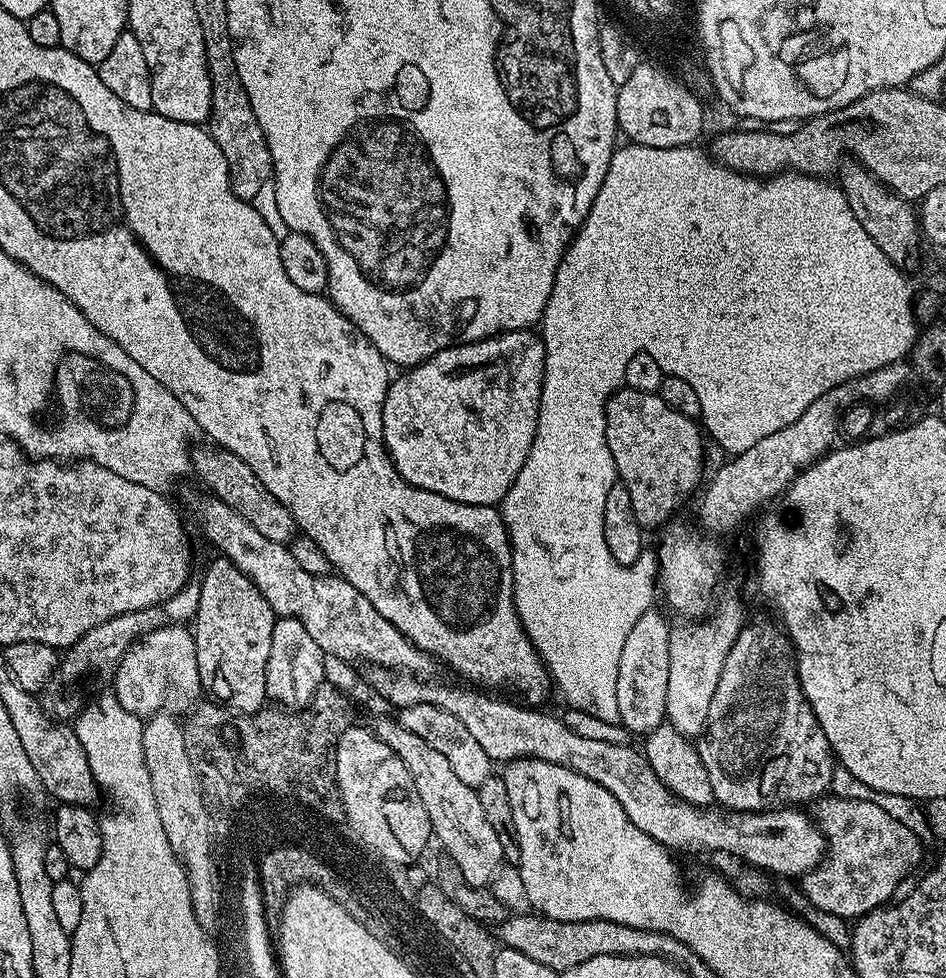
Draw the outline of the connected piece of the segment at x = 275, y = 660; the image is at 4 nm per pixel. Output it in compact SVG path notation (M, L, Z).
M293 616L279 617L274 626L274 638L270 638L270 658L266 662L266 690L268 700L284 710L307 708L316 689L325 683L324 651L310 638L306 626Z

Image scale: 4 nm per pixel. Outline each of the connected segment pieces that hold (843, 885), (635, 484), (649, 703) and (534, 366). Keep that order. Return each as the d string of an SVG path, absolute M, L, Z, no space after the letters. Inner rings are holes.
M832 795L821 796L810 808L810 815L824 836L826 859L815 870L807 872L799 884L805 898L818 911L829 912L832 916L841 916L847 922L852 922L867 912L887 905L897 895L896 887L919 866L924 848L920 845L919 838L898 817L891 816L882 805L875 804L872 800L859 800L856 796Z
M621 386L612 393L604 405L604 413L606 442L614 458L619 483L630 490L634 518L638 518L645 530L656 528L659 524L667 525L673 519L671 516L679 510L680 503L696 487L699 489L705 479L706 436L701 425L695 419L671 409L659 394L627 386Z
M651 608L643 612L630 630L618 660L617 703L620 724L633 735L646 736L667 717L666 693L669 685L669 630L671 623Z
M532 330L501 332L488 340L457 342L391 381L382 424L388 457L407 484L442 494L454 502L496 506L504 501L526 463L538 426L544 381L544 341Z

